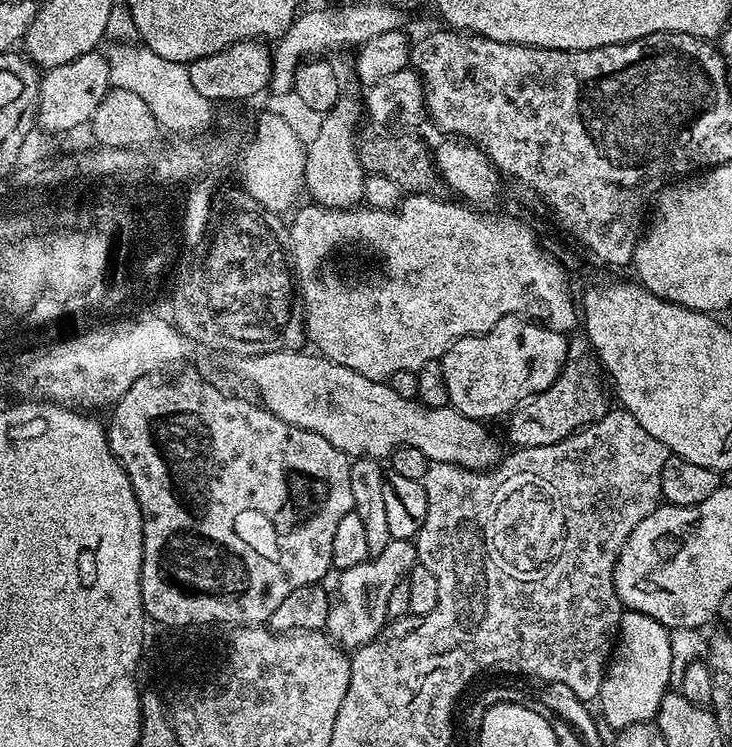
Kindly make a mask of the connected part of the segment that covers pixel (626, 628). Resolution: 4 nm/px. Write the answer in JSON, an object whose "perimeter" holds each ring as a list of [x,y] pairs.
{"perimeter":[[[625,611],[620,617],[618,639],[604,670],[598,705],[612,730],[631,724],[655,721],[664,693],[671,685],[671,648],[669,629],[641,612]]]}

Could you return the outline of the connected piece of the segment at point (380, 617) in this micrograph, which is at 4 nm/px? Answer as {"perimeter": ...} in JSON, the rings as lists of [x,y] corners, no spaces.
{"perimeter":[[[392,540],[382,554],[371,557],[353,568],[339,573],[334,599],[328,611],[327,635],[341,648],[355,650],[369,644],[381,632],[389,619],[390,594],[407,577],[408,569],[418,563],[412,540]]]}

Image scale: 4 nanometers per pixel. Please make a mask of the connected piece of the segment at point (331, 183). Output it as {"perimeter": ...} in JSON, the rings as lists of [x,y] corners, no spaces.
{"perimeter":[[[341,98],[339,102],[323,113],[320,129],[309,139],[304,153],[304,184],[310,186],[315,193],[313,201],[322,208],[355,208],[364,199],[364,167],[360,164],[360,153],[358,151],[358,135],[356,136],[356,123],[362,118],[362,104],[358,99],[348,100]]]}

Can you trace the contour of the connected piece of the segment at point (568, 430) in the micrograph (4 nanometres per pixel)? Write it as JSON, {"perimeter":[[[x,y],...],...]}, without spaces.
{"perimeter":[[[591,359],[569,362],[563,372],[546,390],[530,396],[507,417],[508,440],[513,449],[534,446],[554,446],[582,428],[589,428],[595,420],[601,420],[609,412],[608,396],[604,384],[596,377],[598,368]]]}

